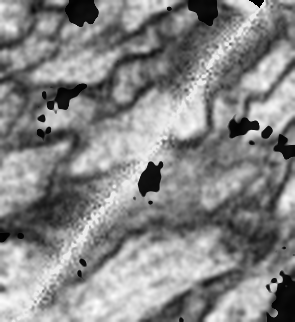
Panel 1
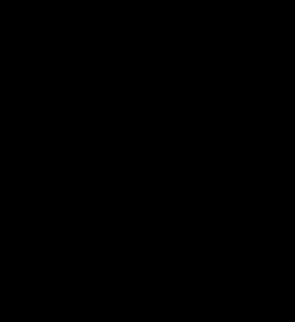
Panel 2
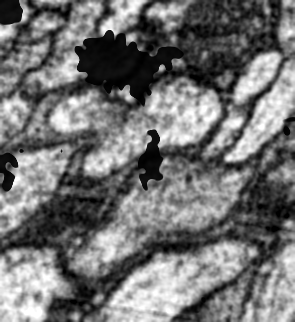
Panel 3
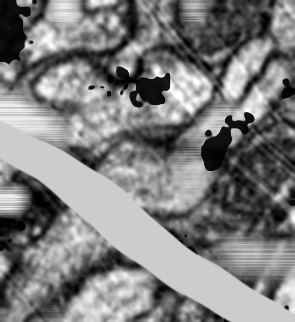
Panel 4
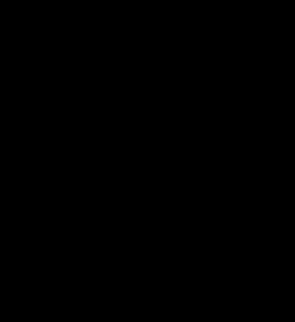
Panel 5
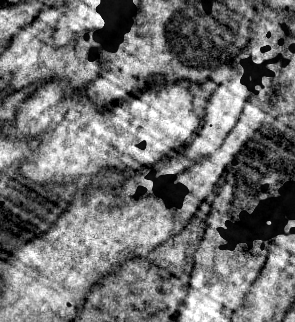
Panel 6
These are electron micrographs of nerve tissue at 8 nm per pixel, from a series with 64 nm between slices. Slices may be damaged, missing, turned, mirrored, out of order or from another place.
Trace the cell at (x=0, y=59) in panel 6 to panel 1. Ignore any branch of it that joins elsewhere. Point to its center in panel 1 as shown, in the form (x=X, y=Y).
(x=91, y=42)

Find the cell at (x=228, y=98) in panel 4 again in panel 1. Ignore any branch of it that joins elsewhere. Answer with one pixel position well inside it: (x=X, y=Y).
(x=260, y=80)

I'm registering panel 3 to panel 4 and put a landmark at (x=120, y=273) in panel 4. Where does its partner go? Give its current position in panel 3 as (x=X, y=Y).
(x=161, y=269)

